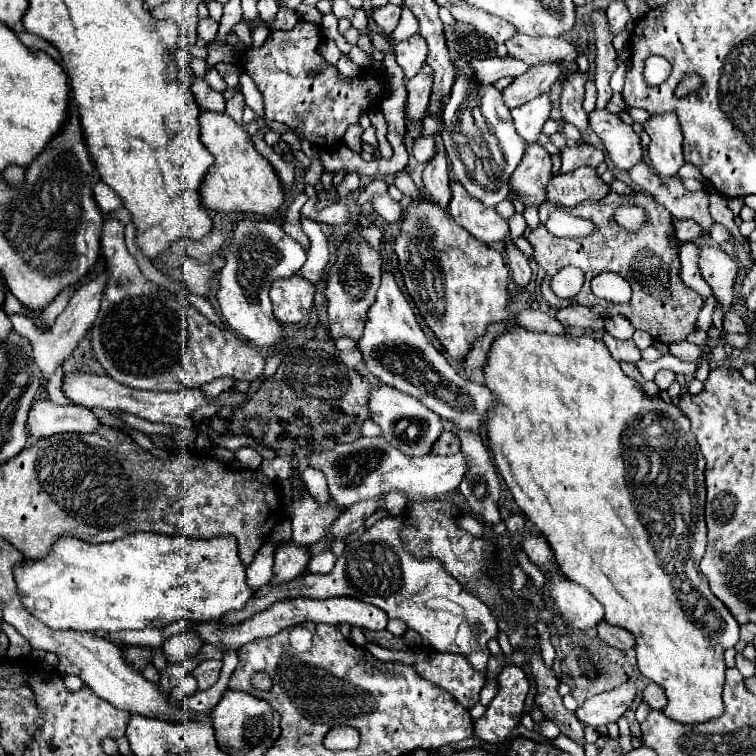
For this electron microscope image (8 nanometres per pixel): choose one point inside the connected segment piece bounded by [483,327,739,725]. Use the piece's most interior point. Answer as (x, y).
(620, 499)

